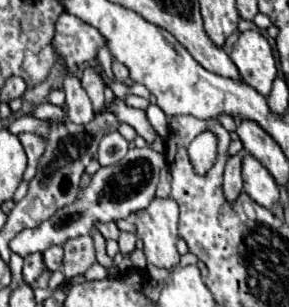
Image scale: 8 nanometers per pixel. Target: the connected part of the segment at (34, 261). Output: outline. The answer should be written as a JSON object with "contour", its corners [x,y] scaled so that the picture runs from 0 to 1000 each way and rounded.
{"contour":[[[142,824],[87,837],[87,863],[80,863],[87,922],[114,922],[149,883],[156,883],[156,857],[149,857],[149,831]]]}

